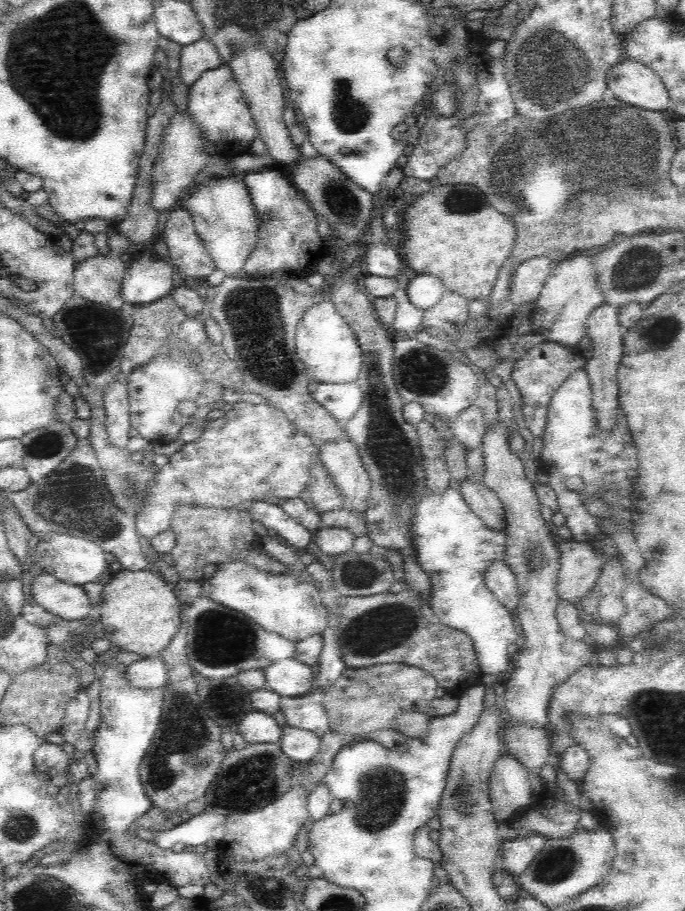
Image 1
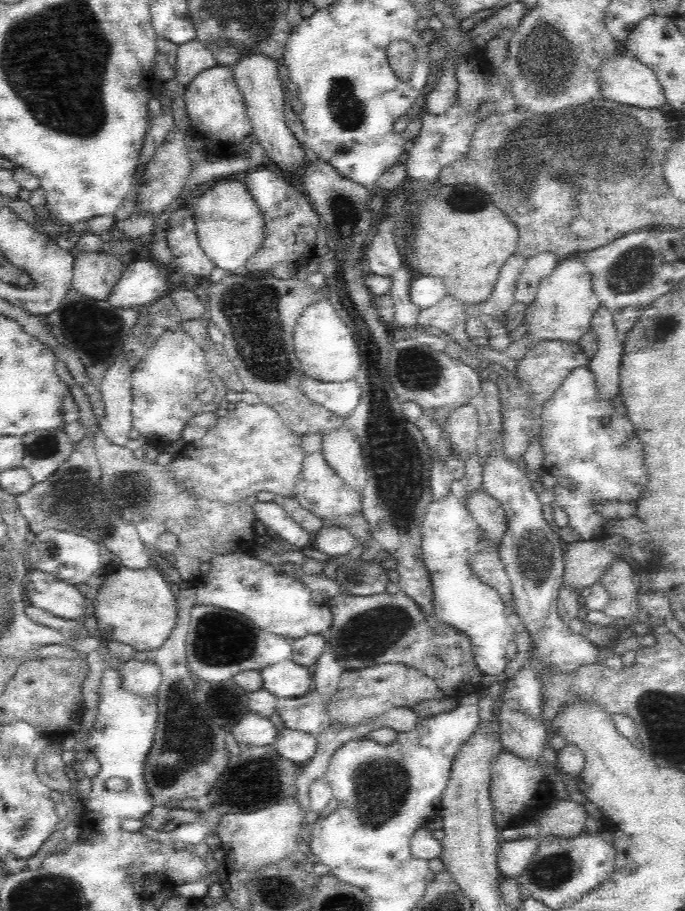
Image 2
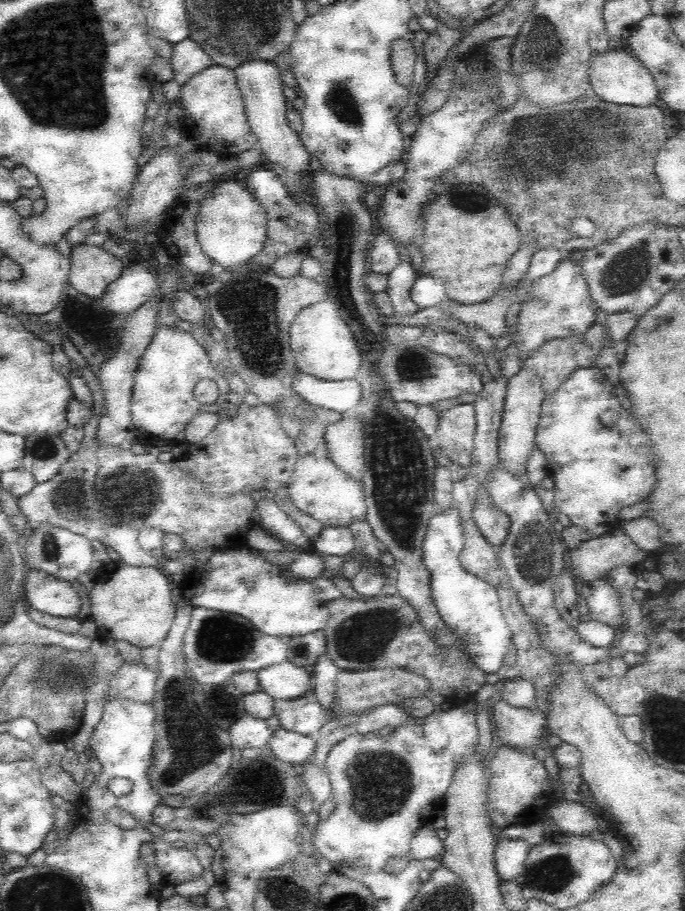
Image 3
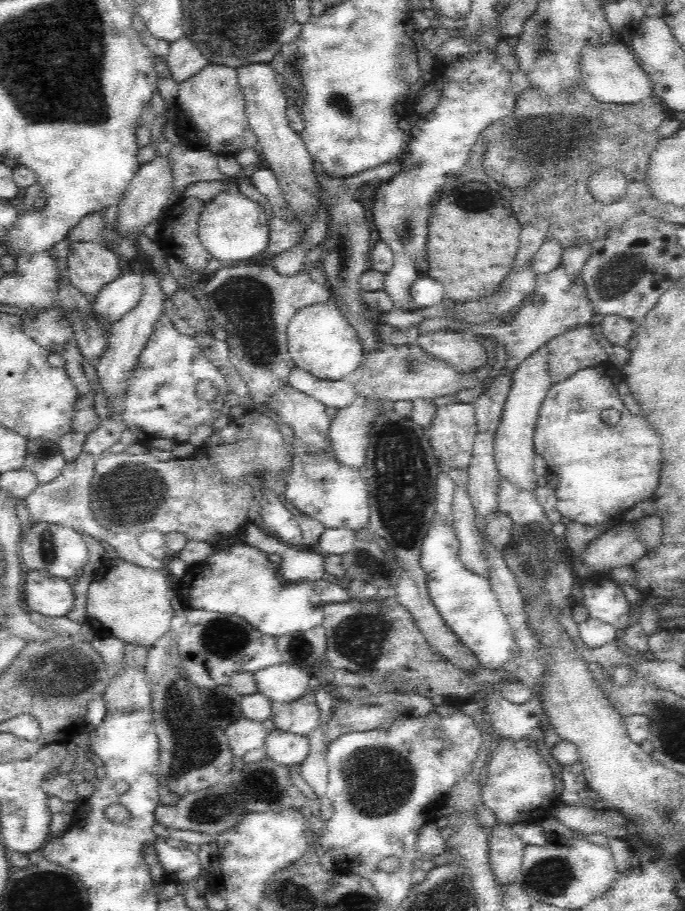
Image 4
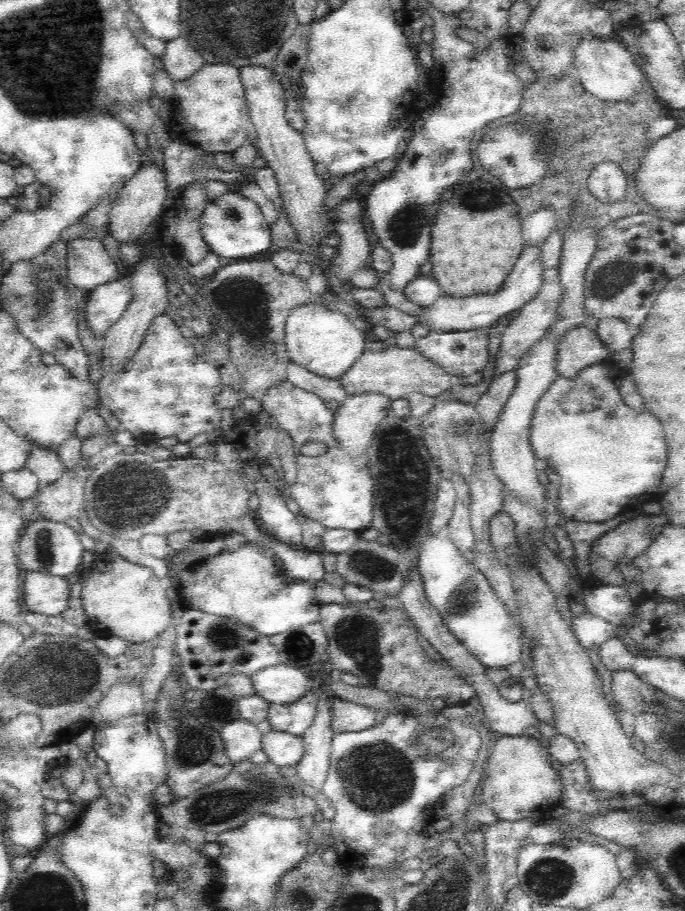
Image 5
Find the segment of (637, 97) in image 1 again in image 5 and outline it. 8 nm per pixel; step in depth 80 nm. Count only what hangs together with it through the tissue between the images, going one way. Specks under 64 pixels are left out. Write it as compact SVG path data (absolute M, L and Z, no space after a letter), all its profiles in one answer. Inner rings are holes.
M584 34L574 50L572 66L585 91L600 100L628 100L642 88L642 82L646 79L635 56L630 54L630 50L617 37L602 40L592 34Z

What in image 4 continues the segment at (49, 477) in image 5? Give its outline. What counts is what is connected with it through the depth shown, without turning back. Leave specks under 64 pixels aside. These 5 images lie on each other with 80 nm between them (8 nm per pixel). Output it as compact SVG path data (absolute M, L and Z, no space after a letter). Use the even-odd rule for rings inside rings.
M34 439L29 440L27 446L23 469L33 472L40 485L62 474L67 463L56 441Z

